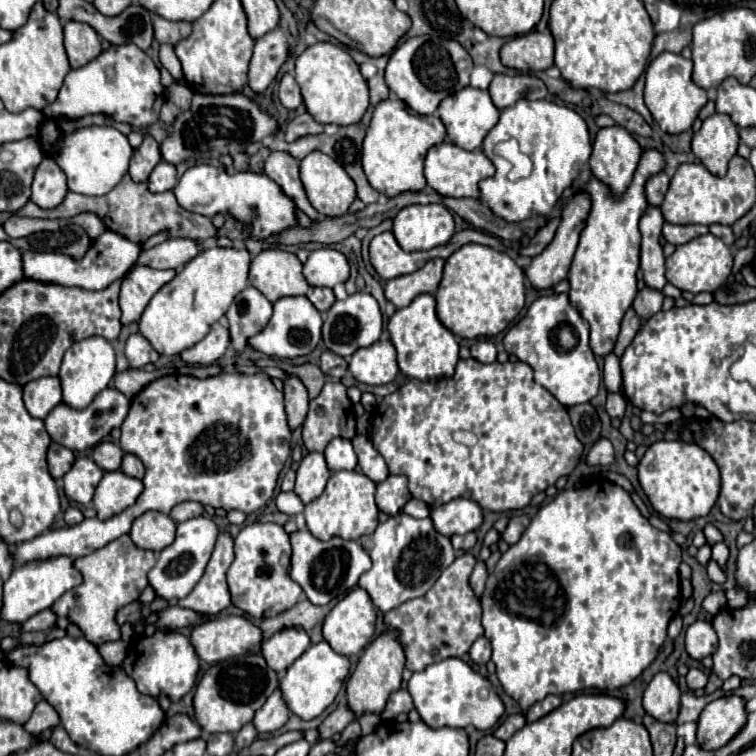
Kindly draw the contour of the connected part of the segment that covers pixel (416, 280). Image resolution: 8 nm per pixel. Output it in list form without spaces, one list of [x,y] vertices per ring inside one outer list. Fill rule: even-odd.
[[[434,258],[412,274],[388,280],[384,286],[386,300],[392,302],[396,308],[404,308],[418,294],[434,294],[442,280],[442,268],[444,268],[444,260]]]

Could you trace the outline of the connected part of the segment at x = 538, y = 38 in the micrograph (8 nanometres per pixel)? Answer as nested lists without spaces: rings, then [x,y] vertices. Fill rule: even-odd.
[[[540,32],[516,36],[502,46],[500,60],[504,66],[520,72],[548,70],[554,64],[554,38]]]

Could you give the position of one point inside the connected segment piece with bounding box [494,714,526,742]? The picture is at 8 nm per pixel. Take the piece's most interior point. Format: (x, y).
(513, 723)

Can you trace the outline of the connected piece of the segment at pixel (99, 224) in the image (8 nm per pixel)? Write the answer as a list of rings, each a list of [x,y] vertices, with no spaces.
[[[82,214],[80,220],[78,220],[78,224],[86,230],[86,234],[90,236],[90,240],[96,240],[106,230],[104,222],[96,214]]]

